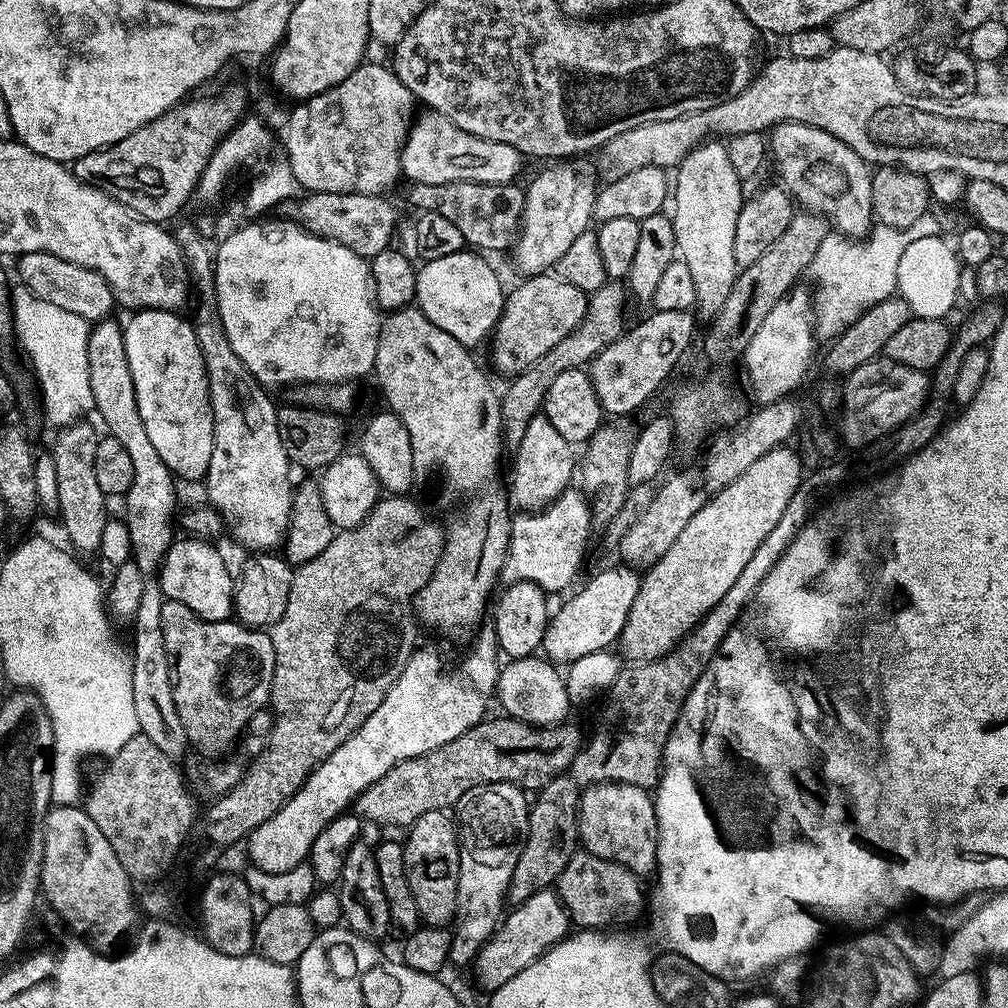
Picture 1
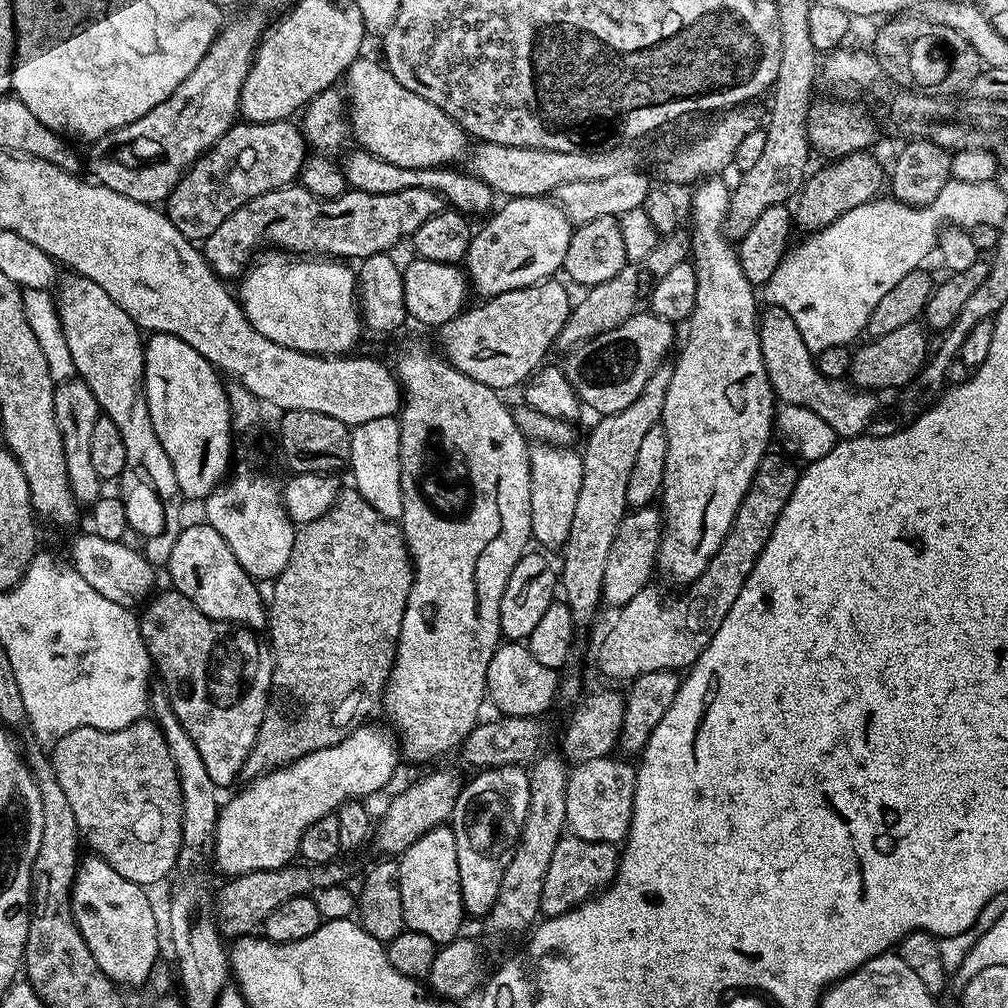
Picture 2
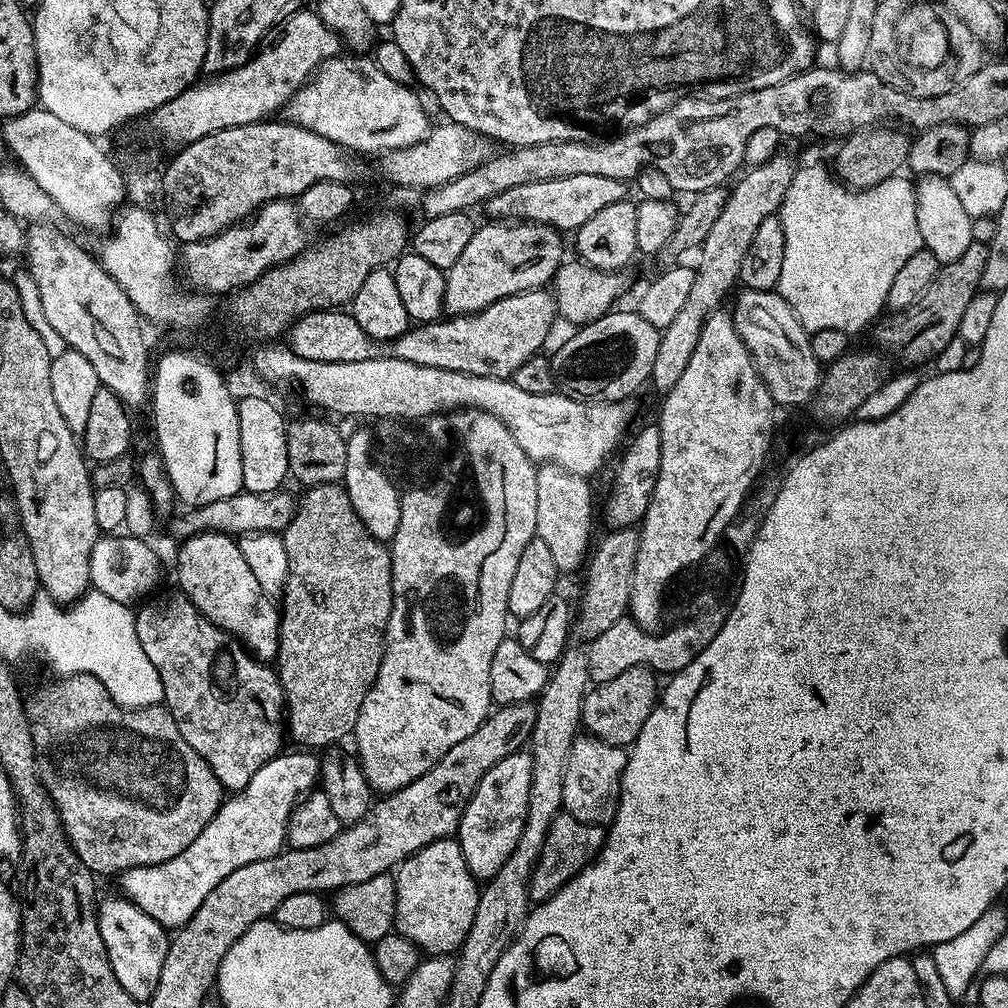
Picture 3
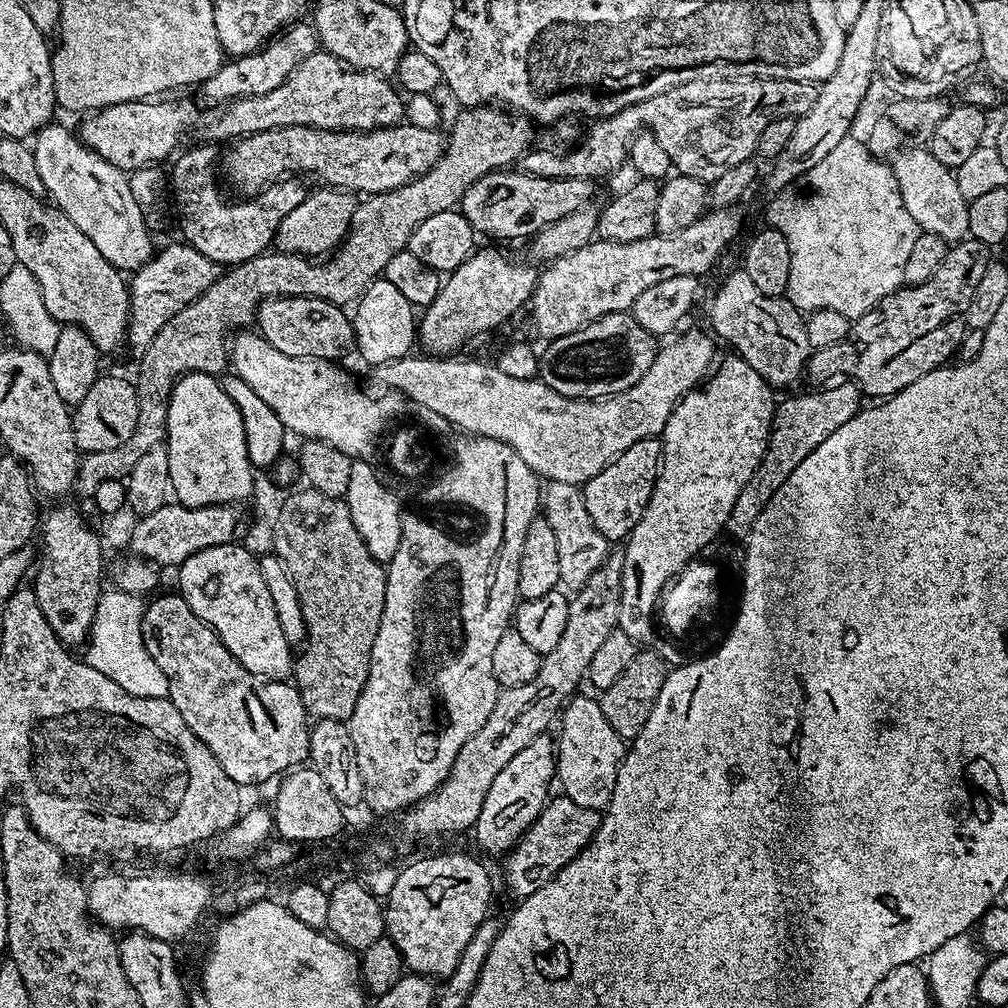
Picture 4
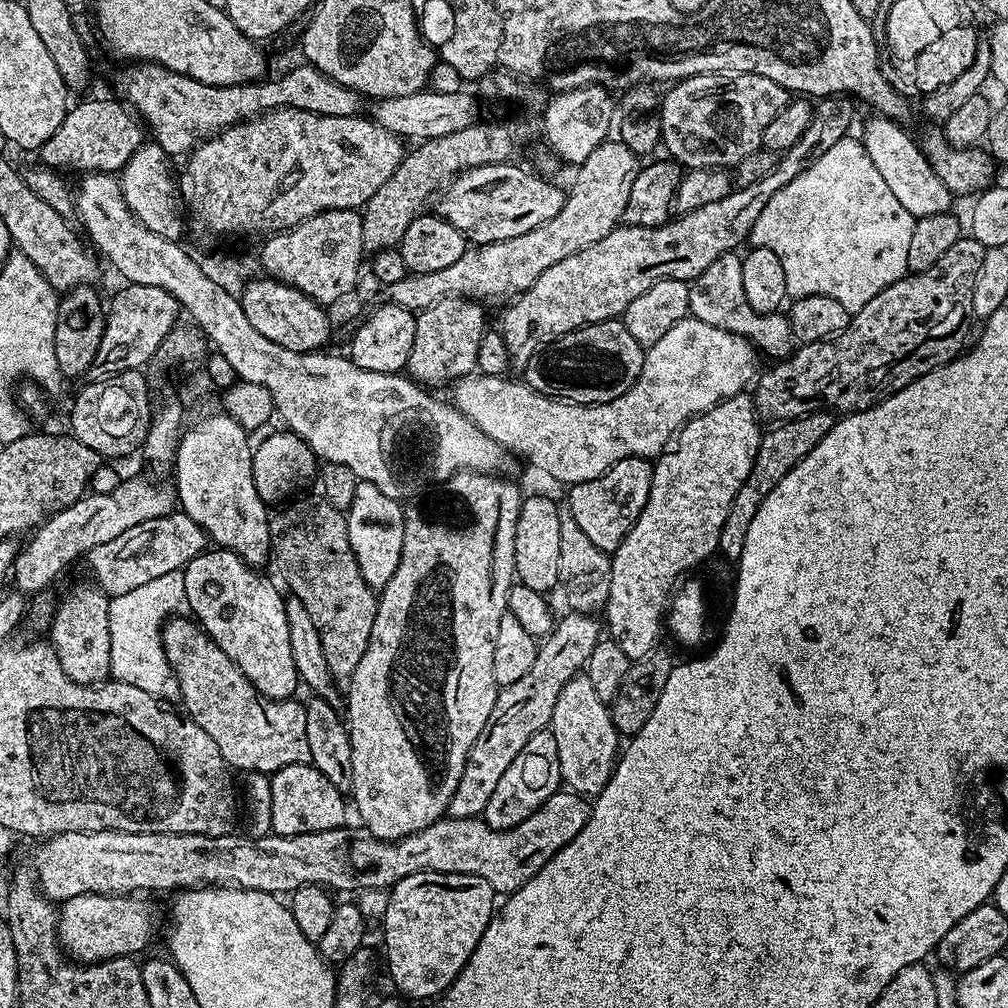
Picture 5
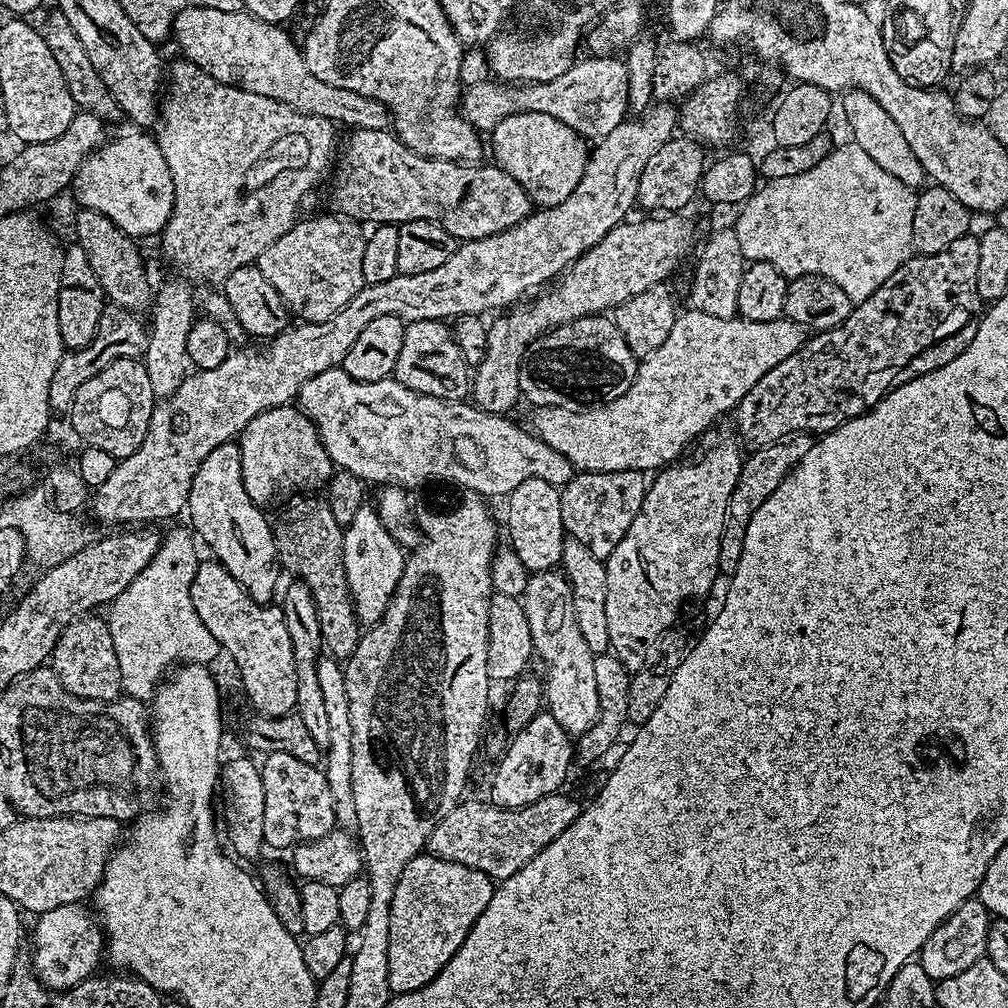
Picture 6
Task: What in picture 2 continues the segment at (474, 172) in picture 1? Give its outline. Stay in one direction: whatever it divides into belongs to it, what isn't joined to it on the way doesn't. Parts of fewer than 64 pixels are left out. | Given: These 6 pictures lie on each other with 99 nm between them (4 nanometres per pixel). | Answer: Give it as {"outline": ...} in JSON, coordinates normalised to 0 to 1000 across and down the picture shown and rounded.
{"outline":[[[376,59],[353,60],[345,67],[344,79],[347,127],[360,150],[369,151],[375,157],[400,167],[448,165],[453,162],[451,159],[456,154],[461,154],[466,139],[460,128],[451,123],[441,111],[435,109],[431,101],[415,97],[411,89],[403,89],[403,85],[399,85],[399,81],[395,81],[395,77],[391,77],[391,73],[387,73]]]}

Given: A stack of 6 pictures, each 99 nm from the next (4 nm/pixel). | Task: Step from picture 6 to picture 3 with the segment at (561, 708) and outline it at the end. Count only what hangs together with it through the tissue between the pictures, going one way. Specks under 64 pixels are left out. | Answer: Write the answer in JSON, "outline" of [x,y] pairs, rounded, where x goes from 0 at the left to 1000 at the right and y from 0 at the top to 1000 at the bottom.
{"outline":[[[586,728],[572,730],[570,736],[565,740],[565,756],[562,756],[562,776],[558,776],[559,805],[582,817],[606,818],[607,814],[611,813],[611,805],[615,799],[617,768],[621,764],[622,755],[623,746],[618,741],[597,736]]]}

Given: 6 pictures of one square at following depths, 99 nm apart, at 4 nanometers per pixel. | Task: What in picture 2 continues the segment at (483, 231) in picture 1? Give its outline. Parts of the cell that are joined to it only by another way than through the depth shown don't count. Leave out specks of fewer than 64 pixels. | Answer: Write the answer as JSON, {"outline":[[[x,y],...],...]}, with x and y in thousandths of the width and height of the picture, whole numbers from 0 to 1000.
{"outline":[[[352,149],[347,155],[339,159],[339,170],[344,182],[354,190],[363,192],[395,192],[399,188],[408,187],[426,187],[434,190],[438,198],[443,200],[451,209],[459,210],[465,216],[487,211],[490,206],[488,194],[490,188],[482,181],[478,181],[473,175],[467,175],[462,169],[456,169],[448,165],[438,167],[400,167],[391,165],[391,161],[383,161],[375,157],[369,151]]]}

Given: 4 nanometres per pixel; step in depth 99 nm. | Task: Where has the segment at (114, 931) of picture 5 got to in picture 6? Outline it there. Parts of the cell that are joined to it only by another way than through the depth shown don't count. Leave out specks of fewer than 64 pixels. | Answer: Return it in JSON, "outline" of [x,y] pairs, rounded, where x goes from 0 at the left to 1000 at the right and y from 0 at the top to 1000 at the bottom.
{"outline":[[[82,896],[54,899],[54,903],[46,903],[35,910],[36,922],[32,925],[30,939],[32,961],[37,972],[54,984],[64,984],[96,967],[98,960],[95,959],[104,951],[105,934],[100,914],[83,900]]]}

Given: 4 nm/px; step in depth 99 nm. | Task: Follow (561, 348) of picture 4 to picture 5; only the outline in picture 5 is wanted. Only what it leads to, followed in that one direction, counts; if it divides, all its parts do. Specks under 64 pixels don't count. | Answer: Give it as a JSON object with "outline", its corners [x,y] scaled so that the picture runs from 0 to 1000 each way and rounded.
{"outline":[[[618,316],[598,317],[592,321],[580,321],[579,324],[569,327],[561,333],[555,333],[549,341],[541,341],[532,346],[532,350],[526,355],[526,359],[522,359],[522,363],[518,366],[519,380],[525,381],[531,389],[537,389],[539,393],[550,393],[558,397],[563,398],[565,401],[596,401],[597,399],[605,399],[612,397],[617,391],[621,391],[621,387],[625,387],[625,383],[629,383],[629,379],[633,375],[633,371],[639,362],[640,342],[633,339],[633,335],[629,335],[629,331],[625,331],[625,327],[621,327]]]}

